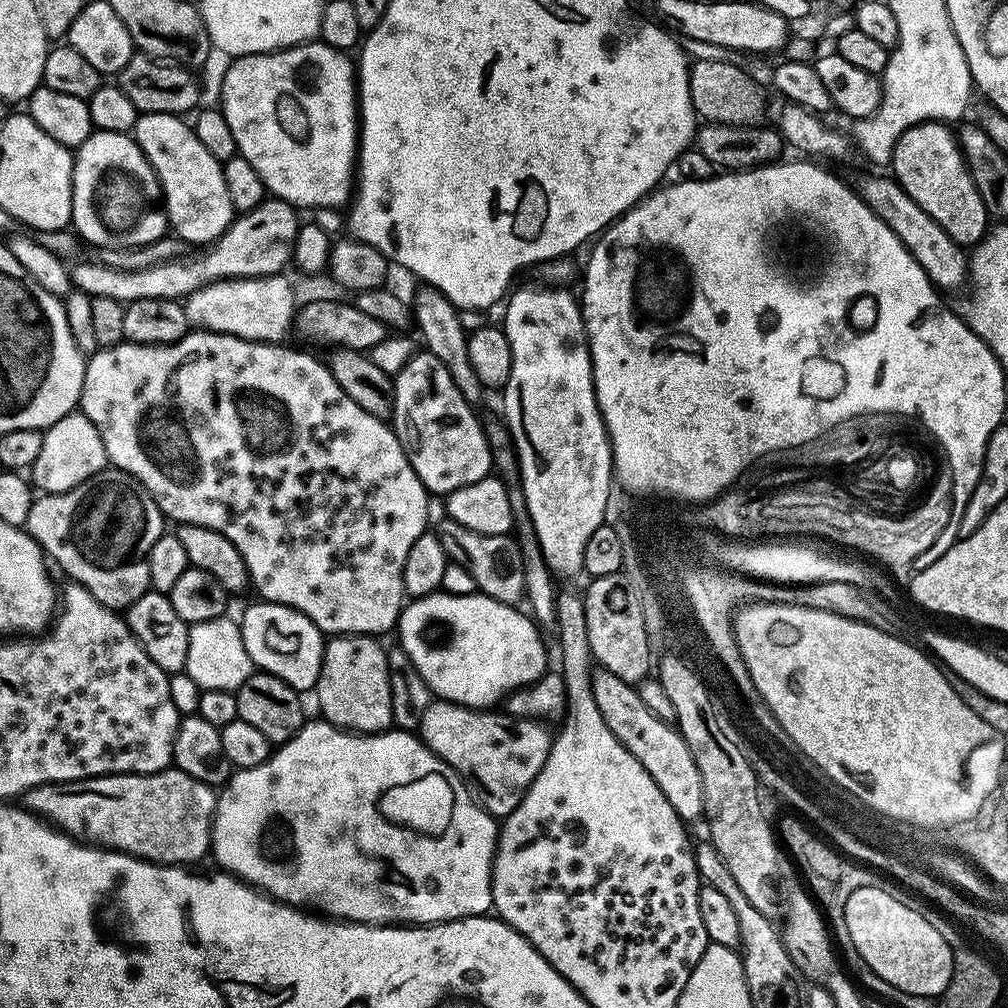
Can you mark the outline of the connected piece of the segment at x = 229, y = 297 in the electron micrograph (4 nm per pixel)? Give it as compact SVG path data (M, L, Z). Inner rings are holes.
M285 273L256 276L253 279L228 279L200 287L184 301L189 327L220 332L248 341L281 343L295 323L298 305L292 280Z

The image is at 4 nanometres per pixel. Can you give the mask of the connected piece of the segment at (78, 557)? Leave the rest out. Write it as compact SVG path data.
M109 466L94 478L74 486L74 490L37 495L30 506L26 531L39 544L45 557L55 567L57 564L74 583L81 584L95 603L127 610L150 591L148 559L154 542L158 542L158 538L166 531L166 517L152 495L133 476L120 468Z

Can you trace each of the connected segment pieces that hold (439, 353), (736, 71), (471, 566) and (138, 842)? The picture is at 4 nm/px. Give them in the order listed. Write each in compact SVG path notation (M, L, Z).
M420 286L416 297L410 300L410 311L415 327L420 327L419 339L422 344L424 339L423 347L430 354L434 354L434 358L438 358L438 362L442 362L446 370L450 370L450 378L454 378L458 394L462 394L462 398L466 398L468 404L479 406L486 396L486 389L482 386L482 382L478 382L478 374L474 374L474 366L470 363L468 353L470 332L467 327L464 329L464 324L460 321L461 313L438 289L427 286Z
M728 60L691 61L688 70L690 98L701 121L709 124L760 124L766 116L764 92L739 68Z
M447 518L441 520L440 525L435 525L434 531L442 542L442 550L448 555L449 561L470 570L470 578L474 578L477 589L483 595L503 604L519 605L525 599L526 581L522 550L516 536L478 534L478 530L466 530L466 526L453 520Z
M169 766L163 768L161 772L151 772L145 776L130 773L129 776L95 776L89 780L67 780L61 784L43 784L37 788L32 788L24 793L22 804L27 811L43 818L47 823L63 830L72 837L93 846L110 848L114 852L128 852L131 856L136 856L139 860L149 860L152 864L174 864L177 866L196 866L203 856L207 857L212 851L212 819L216 813L217 789L211 784L199 781L198 778L191 777L184 773L180 768Z

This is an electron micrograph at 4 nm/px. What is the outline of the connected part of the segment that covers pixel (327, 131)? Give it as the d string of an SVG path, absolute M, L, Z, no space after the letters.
M323 42L295 44L293 48L281 48L279 52L256 52L252 56L237 56L224 72L224 81L220 84L220 101L218 107L223 112L230 130L234 134L236 151L246 158L254 170L258 170L258 178L262 178L265 189L275 199L285 200L297 209L303 208L340 208L351 201L354 195L354 177L358 167L358 72L347 60L345 53L339 48L332 48Z

